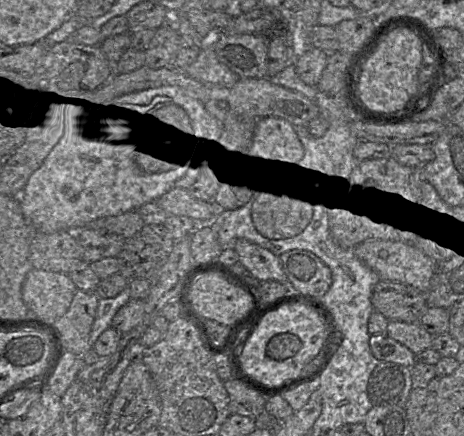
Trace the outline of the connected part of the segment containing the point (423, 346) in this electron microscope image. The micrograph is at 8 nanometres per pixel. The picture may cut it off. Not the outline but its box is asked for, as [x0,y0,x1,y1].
[386,321,434,355]

